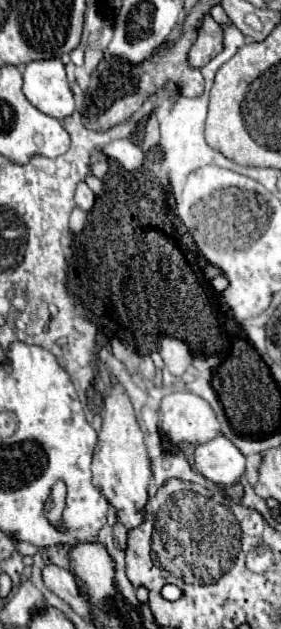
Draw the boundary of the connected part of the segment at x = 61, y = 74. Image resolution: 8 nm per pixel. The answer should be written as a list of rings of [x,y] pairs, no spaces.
[[[59,59],[29,63],[23,71],[23,93],[31,105],[55,119],[65,119],[75,111],[73,91]]]

